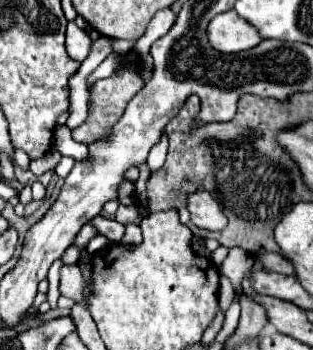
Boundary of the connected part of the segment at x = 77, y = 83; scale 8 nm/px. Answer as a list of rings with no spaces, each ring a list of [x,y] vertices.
[[[81,63],[79,71],[69,79],[69,129],[75,129],[87,119],[87,79],[95,69],[97,67],[91,67],[91,63]]]

